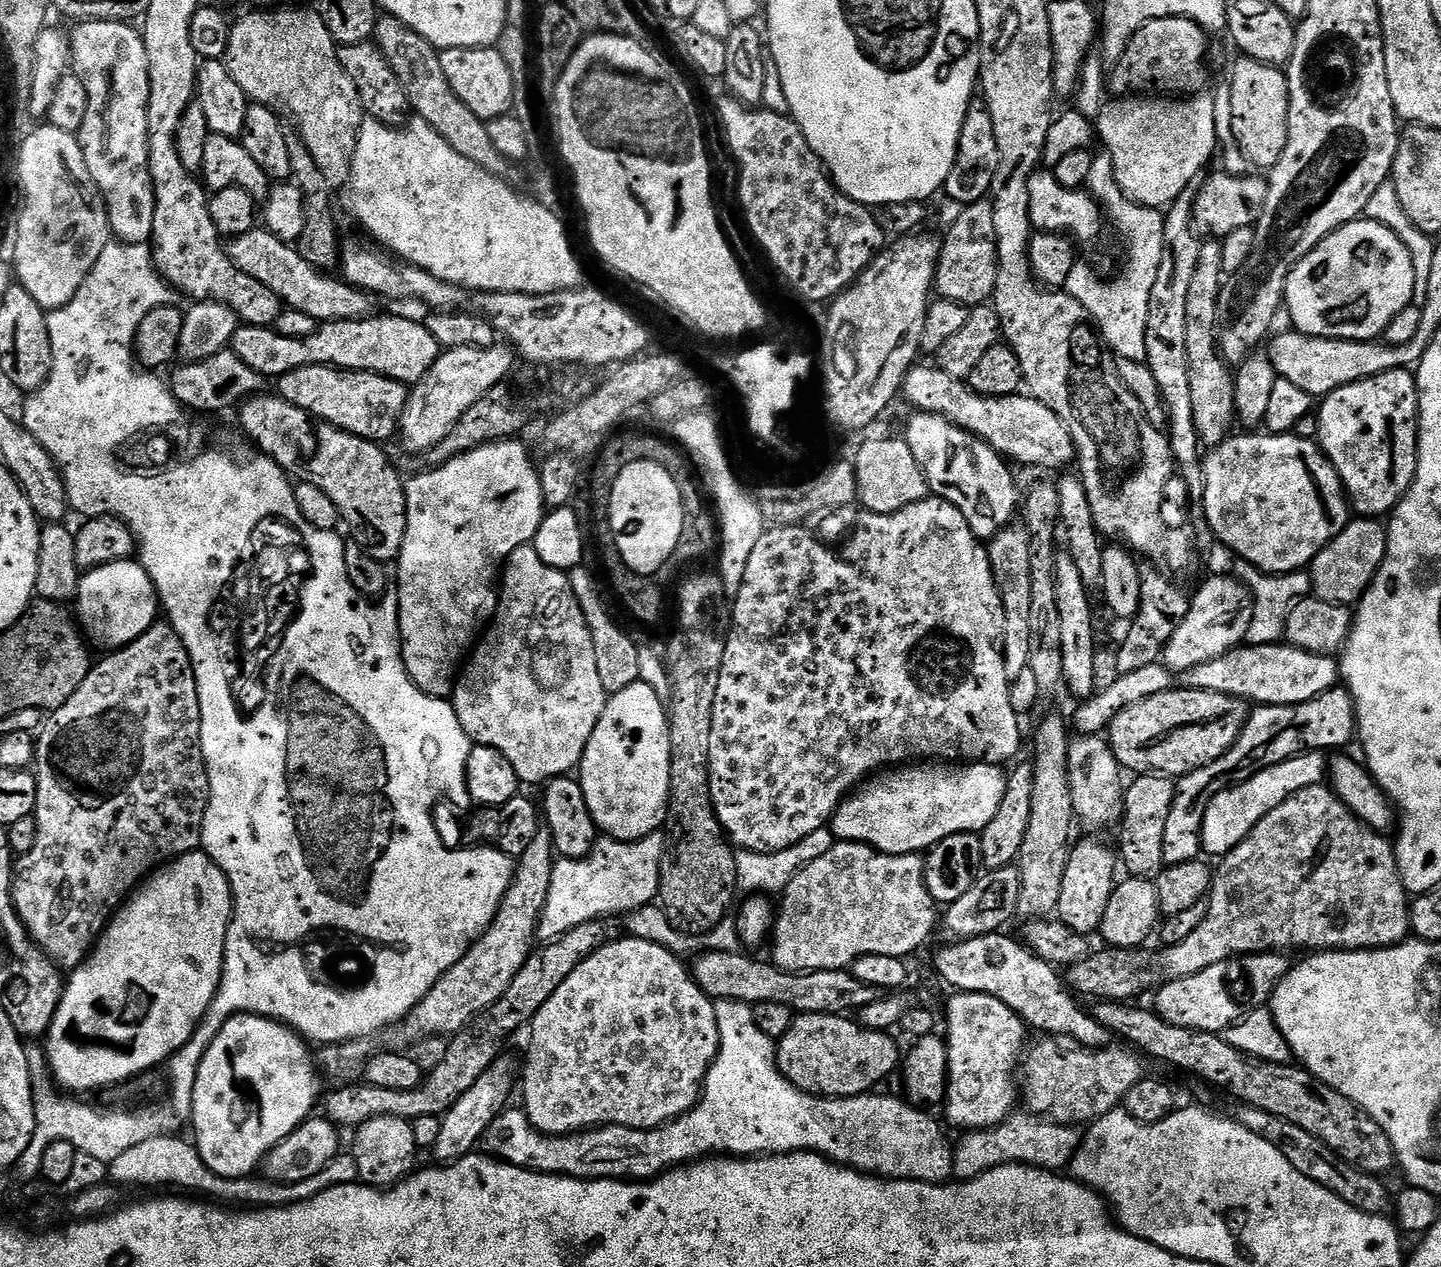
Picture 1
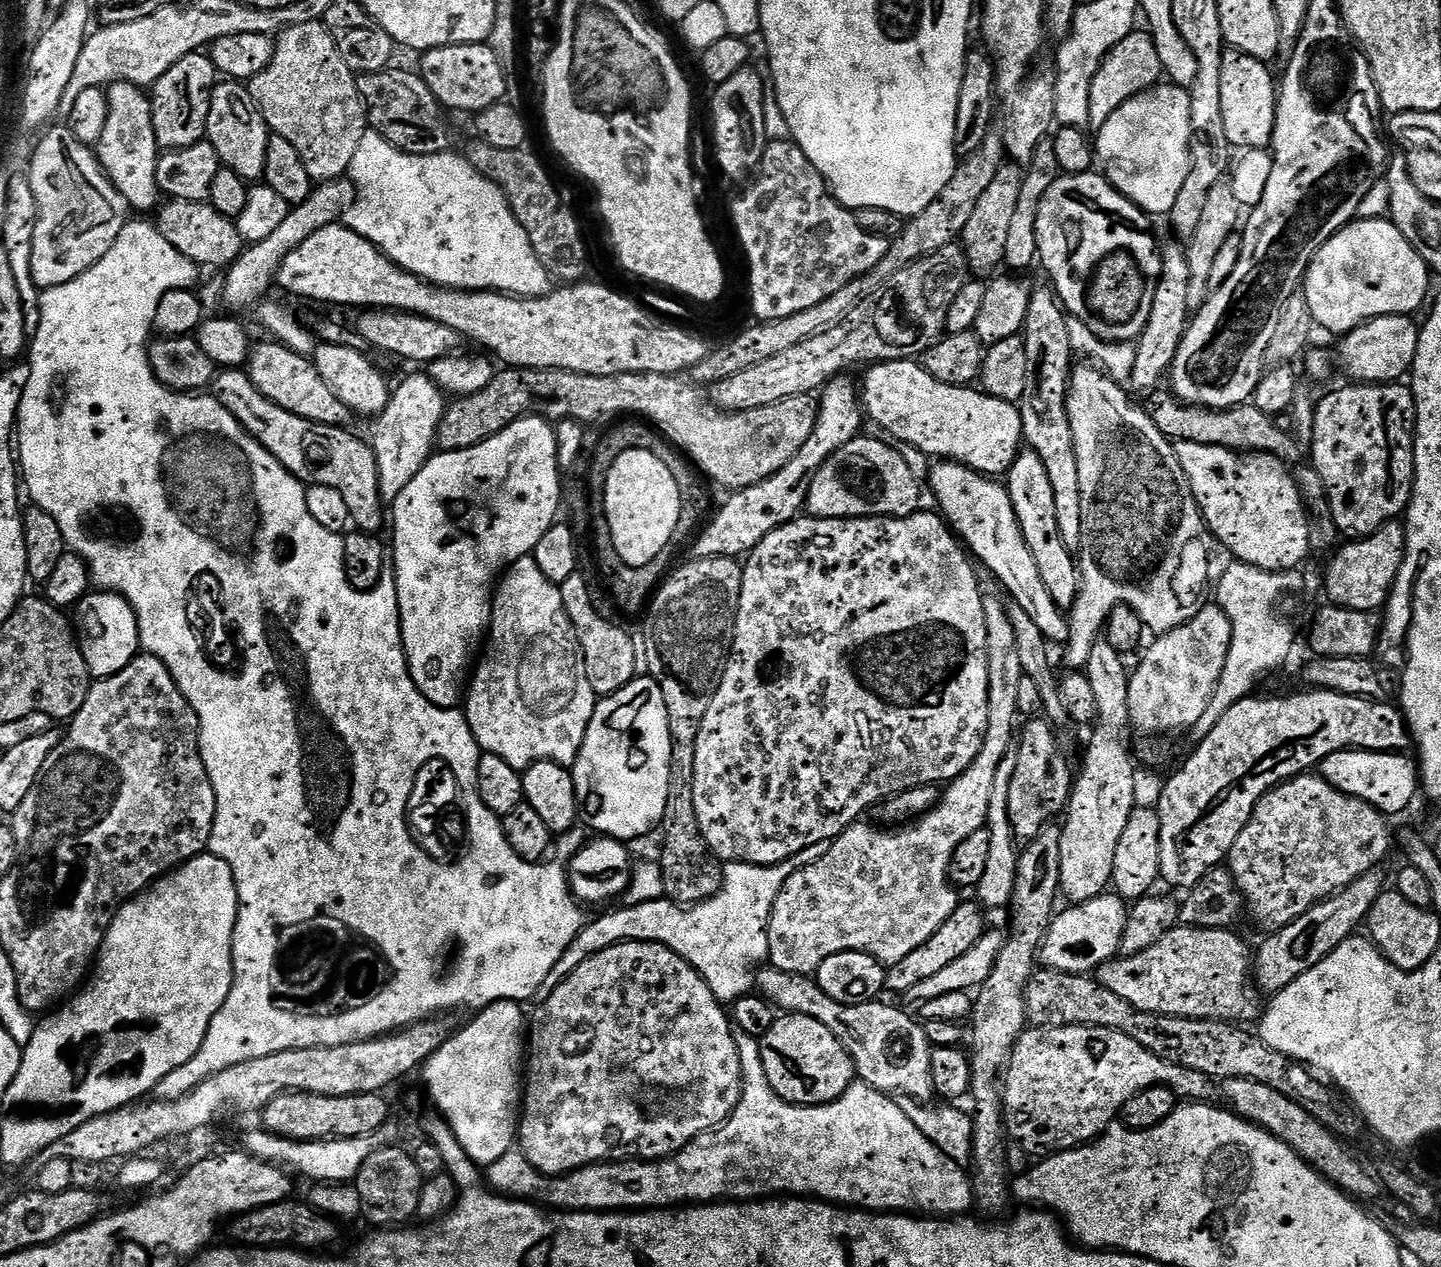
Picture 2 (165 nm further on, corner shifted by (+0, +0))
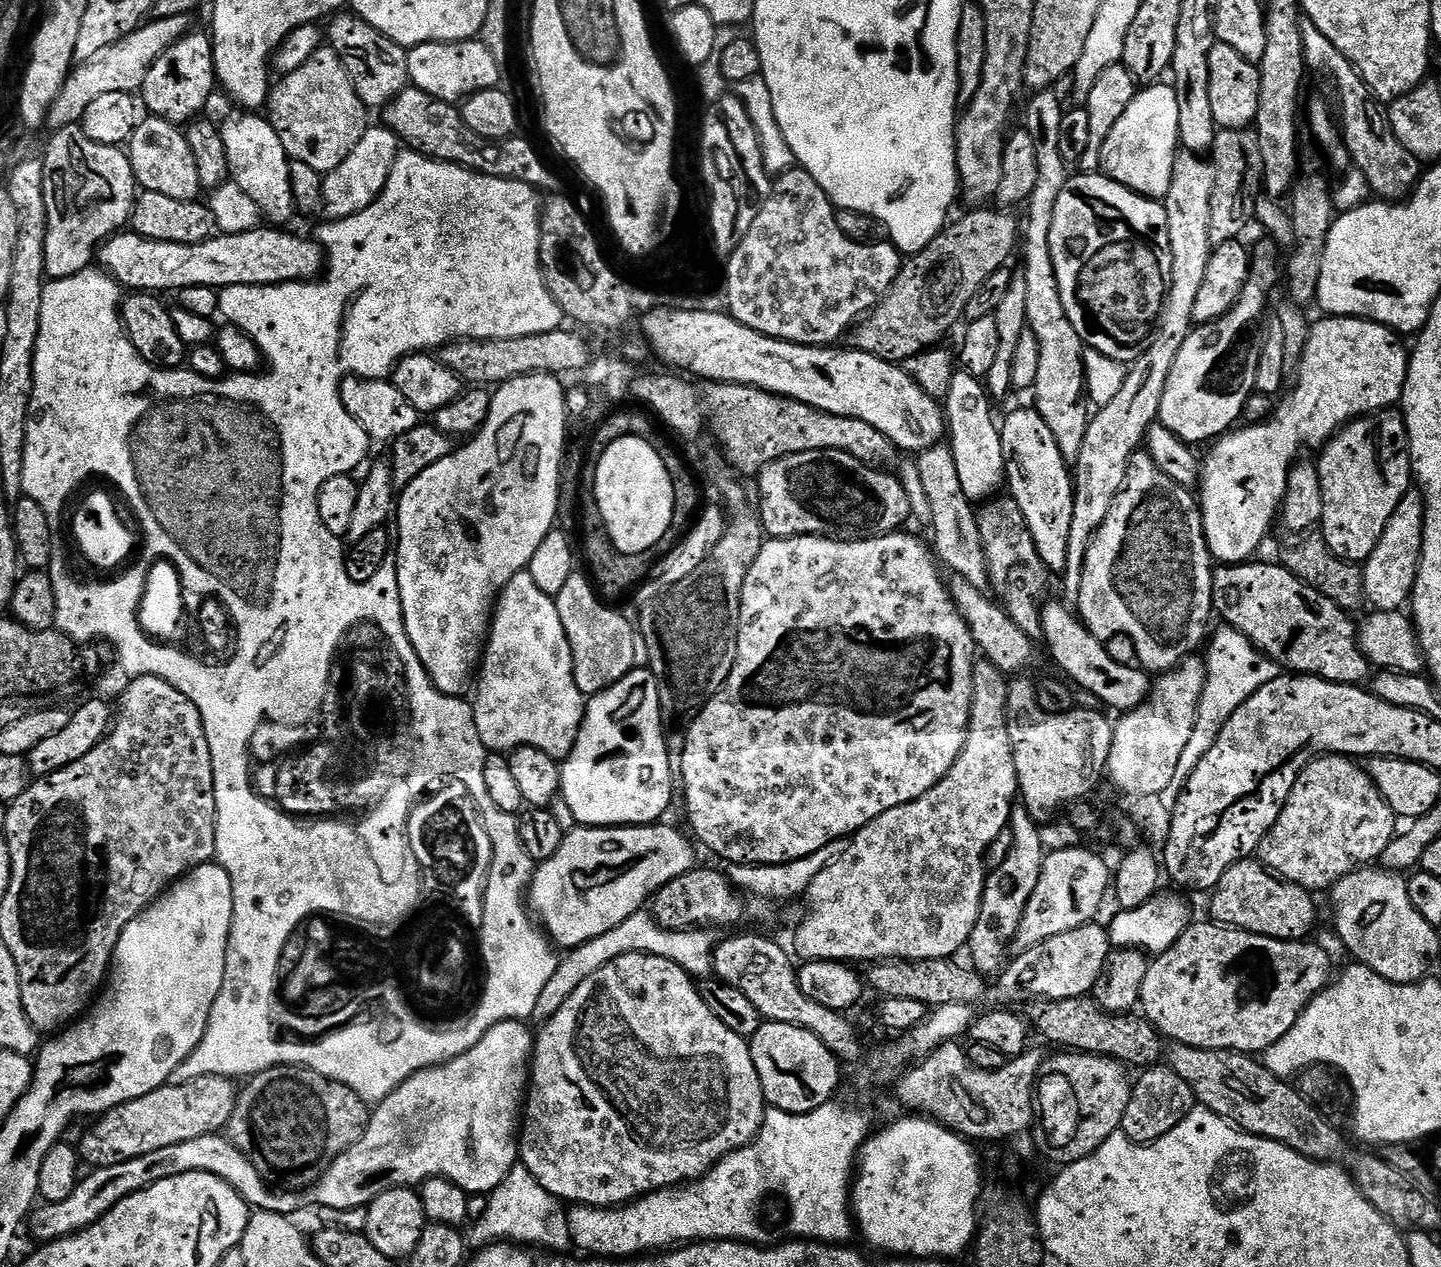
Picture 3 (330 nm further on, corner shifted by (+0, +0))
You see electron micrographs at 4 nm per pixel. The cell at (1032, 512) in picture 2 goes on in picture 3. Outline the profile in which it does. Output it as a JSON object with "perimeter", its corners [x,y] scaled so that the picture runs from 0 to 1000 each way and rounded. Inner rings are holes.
{"perimeter":[[[717,321],[702,324],[695,332],[694,344],[699,388],[706,396],[706,403],[709,403],[709,409],[712,409],[718,431],[720,431],[720,437],[728,452],[738,452],[740,447],[740,428],[746,395],[742,364],[737,361],[731,343]]]}

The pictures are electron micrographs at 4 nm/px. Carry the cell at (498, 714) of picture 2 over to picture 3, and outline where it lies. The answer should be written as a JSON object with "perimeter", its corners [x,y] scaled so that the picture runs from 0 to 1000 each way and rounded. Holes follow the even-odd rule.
{"perimeter":[[[365,450],[357,453],[357,456],[354,456],[354,459],[348,465],[344,474],[341,488],[341,498],[339,503],[334,523],[332,528],[332,536],[329,540],[329,549],[330,546],[330,552],[327,553],[329,570],[332,576],[332,582],[335,586],[337,591],[339,594],[355,595],[359,590],[373,590],[382,597],[391,598],[397,593],[397,590],[400,588],[400,581],[402,579],[402,571],[405,568],[407,550],[401,545],[401,538],[398,538],[398,522],[397,522],[396,507],[393,504],[393,497],[390,497],[390,488],[387,488],[385,473],[376,469],[376,466],[373,466],[373,462],[371,460],[371,456]]]}

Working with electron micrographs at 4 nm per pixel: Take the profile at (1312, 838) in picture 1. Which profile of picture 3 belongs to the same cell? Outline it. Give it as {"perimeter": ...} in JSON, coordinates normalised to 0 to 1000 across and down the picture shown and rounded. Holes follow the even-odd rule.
{"perimeter":[[[915,597],[907,603],[898,617],[898,624],[895,624],[895,630],[890,642],[887,642],[887,649],[884,649],[884,652],[877,659],[873,670],[874,680],[888,695],[900,698],[913,706],[915,701],[924,702],[924,699],[942,685],[957,680],[962,668],[965,668],[966,661],[970,657],[970,645],[962,630],[959,630],[949,609],[941,603],[943,602],[935,597]]]}

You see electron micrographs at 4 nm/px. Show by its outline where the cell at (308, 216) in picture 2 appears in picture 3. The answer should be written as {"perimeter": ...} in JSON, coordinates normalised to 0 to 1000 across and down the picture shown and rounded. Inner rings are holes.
{"perimeter":[[[257,99],[251,106],[251,112],[240,122],[240,128],[235,131],[231,136],[224,140],[225,159],[223,170],[226,174],[243,172],[251,166],[254,166],[263,155],[271,140],[271,134],[273,131],[276,123],[279,119],[279,111],[270,101]]]}

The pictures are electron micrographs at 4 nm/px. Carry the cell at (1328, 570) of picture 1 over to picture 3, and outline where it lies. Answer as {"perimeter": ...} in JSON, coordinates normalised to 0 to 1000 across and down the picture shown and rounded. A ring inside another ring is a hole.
{"perimeter":[[[978,387],[974,395],[967,403],[956,431],[945,445],[945,470],[952,476],[956,483],[970,483],[979,474],[983,462],[983,454],[985,449],[985,438],[988,430],[988,391],[984,387]]]}

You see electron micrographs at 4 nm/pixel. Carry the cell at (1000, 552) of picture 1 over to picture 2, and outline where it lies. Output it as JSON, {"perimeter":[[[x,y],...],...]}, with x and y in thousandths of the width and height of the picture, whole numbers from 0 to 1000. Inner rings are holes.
{"perimeter":[[[684,470],[683,484],[687,548],[686,572],[679,598],[676,598],[675,604],[654,623],[656,625],[654,625],[649,635],[638,646],[627,652],[620,653],[622,654],[620,657],[607,654],[605,650],[600,650],[600,649],[591,650],[584,660],[574,667],[568,678],[545,693],[537,712],[533,728],[533,758],[535,763],[560,770],[566,768],[566,764],[573,759],[573,756],[582,751],[603,751],[611,761],[620,762],[640,747],[644,741],[647,741],[668,713],[667,705],[659,691],[663,672],[668,665],[670,665],[670,661],[673,661],[673,658],[686,650],[690,612],[693,611],[693,605],[695,605],[695,600],[704,590],[706,568],[706,540],[711,533],[709,522],[706,519],[704,494],[702,489],[700,487],[698,477],[691,470]]]}

